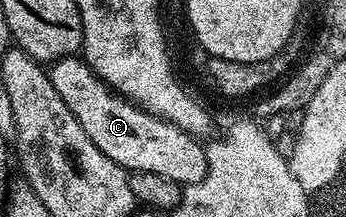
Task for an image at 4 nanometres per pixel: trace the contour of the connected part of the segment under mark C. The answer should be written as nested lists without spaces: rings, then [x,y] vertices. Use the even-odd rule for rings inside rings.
[[[80,57],[57,59],[47,68],[50,81],[74,113],[78,125],[86,129],[86,137],[125,171],[145,171],[181,185],[197,183],[206,177],[208,152],[197,136],[188,135],[178,125],[160,119],[137,107],[130,99],[116,94],[96,76]]]

